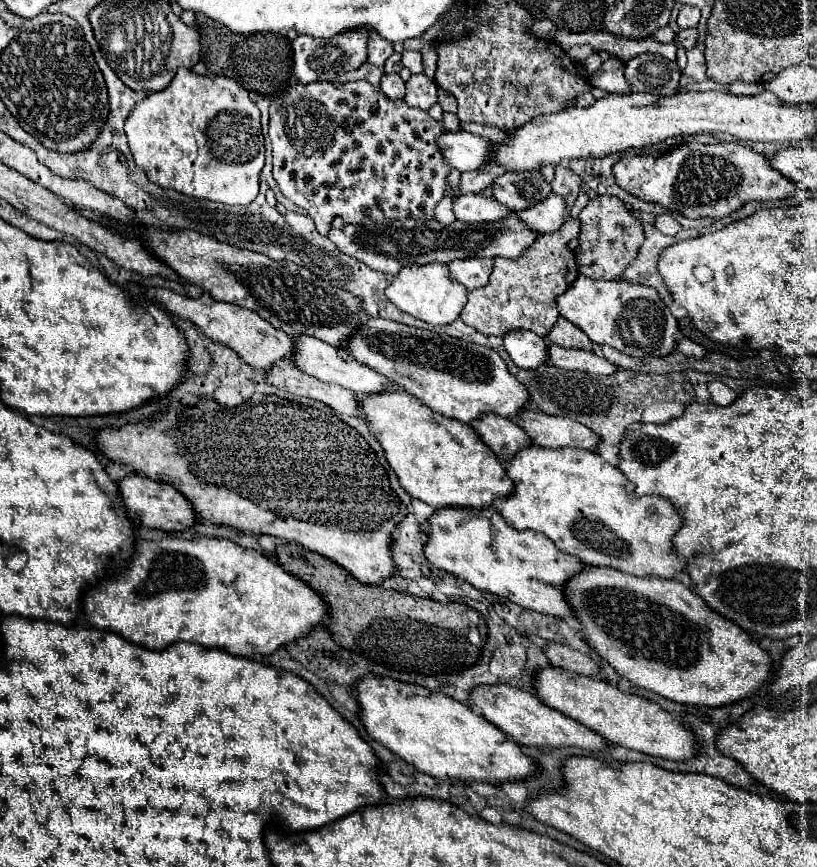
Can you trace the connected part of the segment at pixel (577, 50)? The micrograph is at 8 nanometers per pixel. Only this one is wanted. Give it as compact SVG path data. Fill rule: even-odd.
M583 44L583 46L573 46L567 50L567 54L575 60L575 62L583 62L589 54L593 54L593 48L589 44Z

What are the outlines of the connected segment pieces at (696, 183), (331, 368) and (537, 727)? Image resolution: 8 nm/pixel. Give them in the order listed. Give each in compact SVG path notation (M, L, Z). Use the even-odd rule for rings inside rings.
M683 144L663 156L623 156L613 166L615 182L627 190L629 194L645 200L667 206L671 212L687 216L687 218L723 218L733 210L741 208L751 200L783 200L795 194L795 184L783 178L777 170L773 170L765 156L741 146L741 144Z
M299 336L299 338L293 338L293 348L295 352L291 354L291 360L295 364L295 368L303 370L305 374L321 380L321 382L327 382L327 384L339 384L347 390L353 390L359 398L365 398L369 394L375 394L375 392L383 392L383 390L395 390L395 386L391 382L387 382L387 378L383 378L381 374L375 374L375 370L355 362L355 358L351 358L349 354L345 354L343 348L335 348L335 346L329 346L317 338L311 338L311 336Z
M491 684L491 686L475 686L469 694L469 704L475 708L487 722L497 726L507 736L515 738L517 744L523 746L537 746L537 748L553 748L553 746L579 746L585 750L599 752L607 746L607 742L593 734L589 728L583 728L583 724L567 718L561 712L551 710L545 706L537 696L533 696L527 690L511 688L507 684Z

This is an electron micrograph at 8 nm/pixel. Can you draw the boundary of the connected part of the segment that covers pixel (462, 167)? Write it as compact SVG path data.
M445 132L437 142L445 162L459 172L481 168L487 162L487 150L491 150L491 142L469 132Z

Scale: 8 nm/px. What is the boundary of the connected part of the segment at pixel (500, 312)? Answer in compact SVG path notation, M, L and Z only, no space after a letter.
M567 216L563 230L557 230L555 234L543 234L539 242L535 242L537 248L527 250L523 258L495 258L487 286L467 292L467 304L459 318L485 336L503 336L511 330L531 330L545 338L559 316L555 296L561 296L579 276L575 256L567 250L567 242L577 238L577 234L579 222Z

